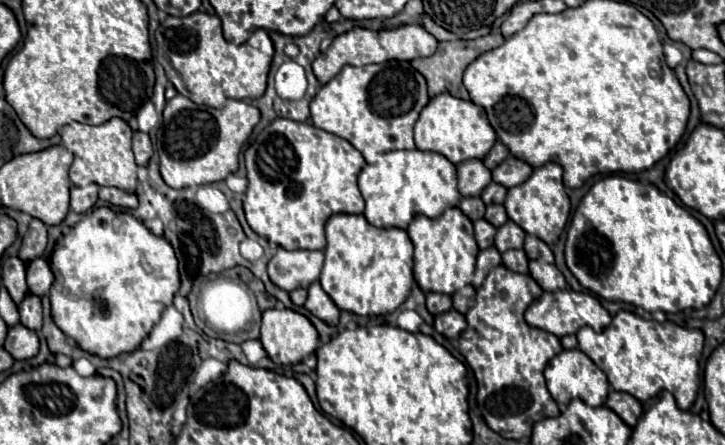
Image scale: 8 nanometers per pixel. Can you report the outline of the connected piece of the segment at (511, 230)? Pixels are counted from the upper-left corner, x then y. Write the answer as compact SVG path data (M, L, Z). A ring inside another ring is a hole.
M508 220L506 224L502 224L496 232L496 242L494 246L500 250L500 252L506 252L510 248L522 248L524 244L524 236L526 232L512 220Z

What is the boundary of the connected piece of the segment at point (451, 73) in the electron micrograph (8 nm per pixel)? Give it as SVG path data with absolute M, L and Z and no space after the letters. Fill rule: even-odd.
M500 32L482 36L482 38L474 38L474 40L448 40L448 42L440 42L436 54L428 56L428 58L416 58L410 64L426 78L428 82L428 94L436 96L442 92L450 92L456 98L468 98L468 90L462 84L462 74L466 70L466 66L470 62L474 62L482 52L488 52L492 48L498 48L500 44L504 44L504 36Z

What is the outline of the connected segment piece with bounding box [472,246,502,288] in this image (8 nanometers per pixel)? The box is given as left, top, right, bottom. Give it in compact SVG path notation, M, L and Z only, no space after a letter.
M492 246L492 248L486 248L486 250L480 250L480 254L478 254L478 262L476 262L476 274L474 274L472 286L478 288L478 286L484 282L484 278L488 276L488 272L490 272L494 266L498 266L500 262L502 262L502 254L496 252L494 246Z

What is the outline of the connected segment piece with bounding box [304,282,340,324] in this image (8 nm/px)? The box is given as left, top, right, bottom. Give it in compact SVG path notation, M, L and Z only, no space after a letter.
M314 282L308 288L308 300L304 304L314 316L322 318L328 324L338 324L338 316L340 316L340 308L332 302L332 298L322 290L322 286L318 282Z

